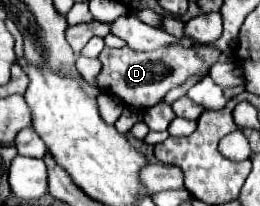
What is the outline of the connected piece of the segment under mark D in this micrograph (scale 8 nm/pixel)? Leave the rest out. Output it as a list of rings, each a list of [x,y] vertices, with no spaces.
[[[167,44],[153,52],[135,52],[131,48],[103,48],[99,54],[103,70],[99,74],[99,84],[103,90],[115,94],[125,104],[145,110],[163,100],[163,96],[177,86],[183,86],[191,76],[205,76],[209,66],[197,56],[195,46],[183,48],[179,44]]]

